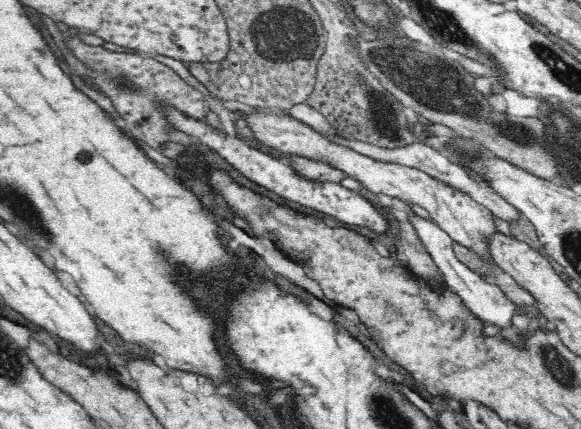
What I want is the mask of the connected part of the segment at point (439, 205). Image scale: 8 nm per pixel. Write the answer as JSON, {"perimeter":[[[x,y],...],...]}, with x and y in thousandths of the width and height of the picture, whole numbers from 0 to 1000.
{"perimeter":[[[389,235],[387,242],[392,256],[408,270],[410,287],[423,291],[423,296],[434,305],[435,322],[453,340],[472,347],[473,354],[482,354],[494,364],[506,361],[523,371],[534,371],[549,382],[561,382],[570,392],[578,392],[580,396],[592,401],[596,410],[613,415],[613,420],[621,424],[627,438],[632,438],[637,448],[664,452],[664,457],[687,462],[695,471],[706,471],[706,476],[719,476],[719,480],[725,480],[738,497],[744,513],[747,513],[764,541],[769,541],[775,548],[775,555],[780,555],[785,566],[811,578],[816,587],[828,592],[831,601],[843,601],[843,590],[840,590],[840,576],[836,576],[836,562],[833,559],[836,559],[836,550],[843,550],[847,541],[855,538],[854,524],[847,497],[826,473],[812,466],[809,457],[773,436],[764,427],[754,424],[754,420],[716,392],[704,392],[683,380],[664,380],[657,378],[657,373],[644,373],[635,364],[627,364],[627,359],[613,354],[608,345],[589,340],[570,326],[565,315],[551,310],[534,296],[534,291],[503,273],[494,263],[494,256],[475,256],[473,261],[468,261],[463,252],[435,252],[425,247],[420,238],[406,235]]]}

